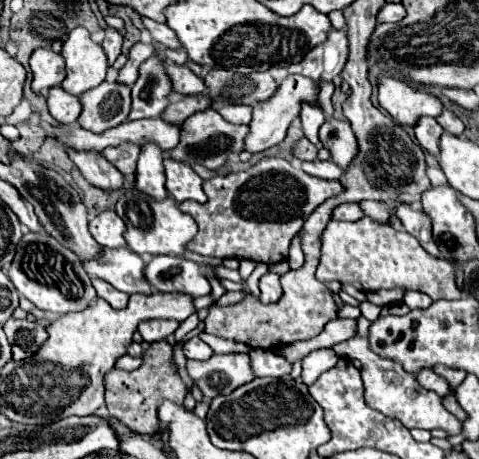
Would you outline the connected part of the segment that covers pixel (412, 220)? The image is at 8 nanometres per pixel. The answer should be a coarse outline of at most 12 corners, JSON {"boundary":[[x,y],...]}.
{"boundary":[[397,202],[395,212],[405,230],[429,254],[439,254],[431,236],[431,218],[423,210]]}

